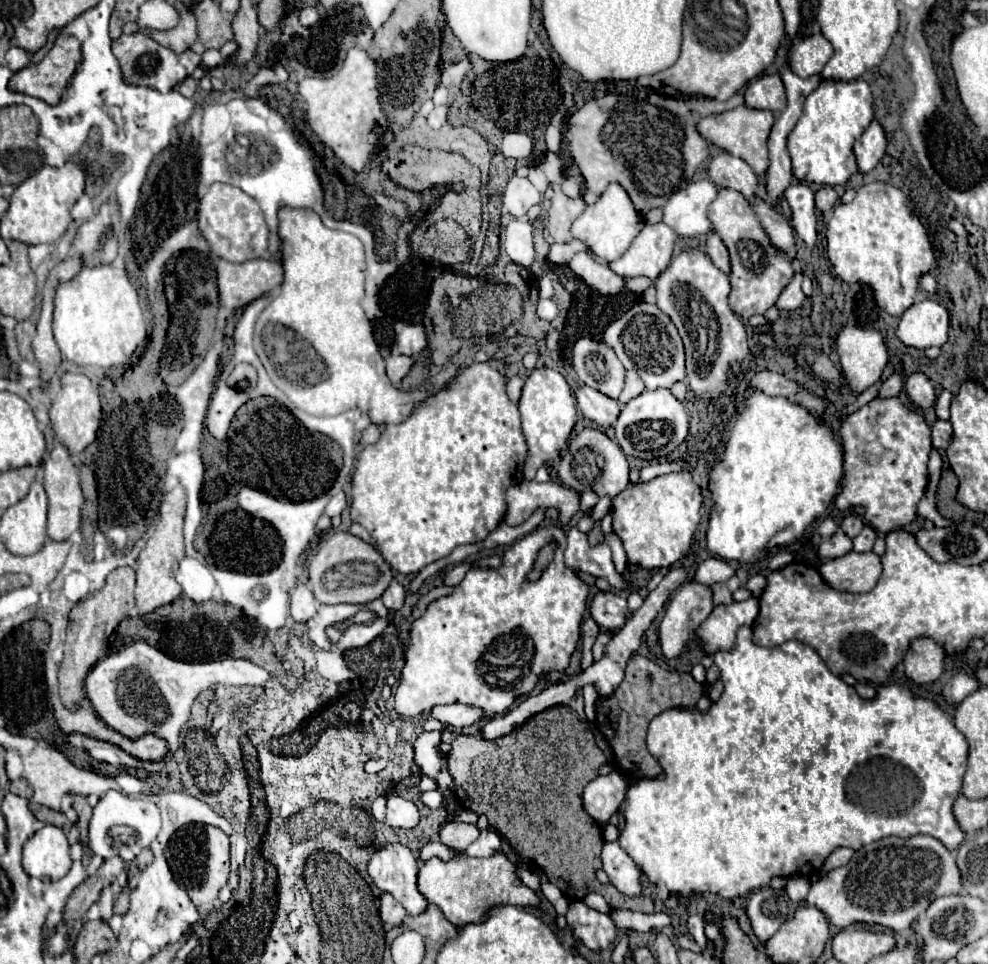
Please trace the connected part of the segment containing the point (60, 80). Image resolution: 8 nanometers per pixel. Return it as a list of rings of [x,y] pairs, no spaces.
[[[64,34],[56,40],[54,48],[48,52],[48,56],[38,62],[38,64],[30,64],[22,70],[18,70],[12,80],[10,80],[10,90],[16,90],[16,92],[22,92],[22,94],[28,94],[28,96],[34,96],[34,98],[40,98],[44,100],[46,104],[58,104],[60,102],[60,94],[64,90],[64,86],[70,82],[78,62],[80,62],[82,54],[80,54],[80,42],[70,36],[70,34]]]

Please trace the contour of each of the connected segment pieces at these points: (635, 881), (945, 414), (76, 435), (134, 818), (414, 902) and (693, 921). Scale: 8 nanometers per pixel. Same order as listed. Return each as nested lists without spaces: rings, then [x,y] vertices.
[[[606,842],[602,848],[602,868],[622,894],[626,896],[640,896],[640,870],[634,860],[626,854],[626,850],[618,842]]]
[[[942,390],[938,400],[936,400],[936,416],[940,420],[948,420],[950,418],[950,400],[952,400],[952,392],[950,390]]]
[[[66,372],[60,380],[60,388],[52,398],[50,408],[50,422],[54,426],[56,440],[68,448],[70,454],[82,452],[96,440],[96,432],[100,428],[100,396],[98,390],[84,374],[70,374]]]
[[[110,790],[94,806],[88,832],[90,832],[90,848],[94,854],[98,854],[102,858],[120,856],[126,864],[130,864],[140,854],[140,850],[148,848],[150,842],[158,836],[158,832],[160,832],[160,810],[150,800],[132,798],[132,796]]]
[[[384,844],[368,860],[368,874],[374,884],[392,894],[410,916],[420,914],[428,902],[416,888],[418,862],[410,848],[402,844]]]
[[[692,914],[688,918],[688,922],[686,922],[686,928],[688,928],[690,936],[696,940],[696,944],[702,946],[702,948],[706,948],[708,938],[704,936],[704,920],[702,920],[702,916],[700,914]]]

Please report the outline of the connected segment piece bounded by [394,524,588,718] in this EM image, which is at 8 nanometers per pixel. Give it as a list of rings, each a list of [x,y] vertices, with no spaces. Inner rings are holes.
[[[548,524],[546,528],[538,528],[536,532],[524,536],[510,550],[506,550],[502,568],[472,568],[452,594],[434,600],[426,608],[424,616],[412,622],[410,644],[406,648],[400,684],[394,694],[396,714],[402,718],[414,718],[420,714],[430,714],[434,706],[454,702],[474,704],[482,708],[486,716],[504,714],[516,698],[530,694],[542,674],[566,670],[580,638],[580,622],[586,612],[588,586],[564,566],[564,550],[566,532],[556,524]],[[550,542],[556,542],[554,560],[542,572],[538,582],[526,582],[526,572],[532,568],[540,548]]]

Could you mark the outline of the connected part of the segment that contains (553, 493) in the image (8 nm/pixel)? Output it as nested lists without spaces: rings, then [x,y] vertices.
[[[522,482],[510,488],[506,502],[508,526],[520,526],[536,512],[536,508],[558,508],[562,526],[568,526],[568,522],[578,514],[578,492],[556,482]]]

